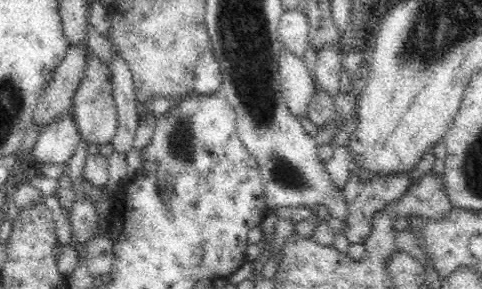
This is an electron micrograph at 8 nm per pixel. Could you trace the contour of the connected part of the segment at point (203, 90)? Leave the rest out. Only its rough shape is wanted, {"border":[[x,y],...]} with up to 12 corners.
{"border":[[205,51],[195,63],[192,91],[196,95],[222,93],[221,66]]}

